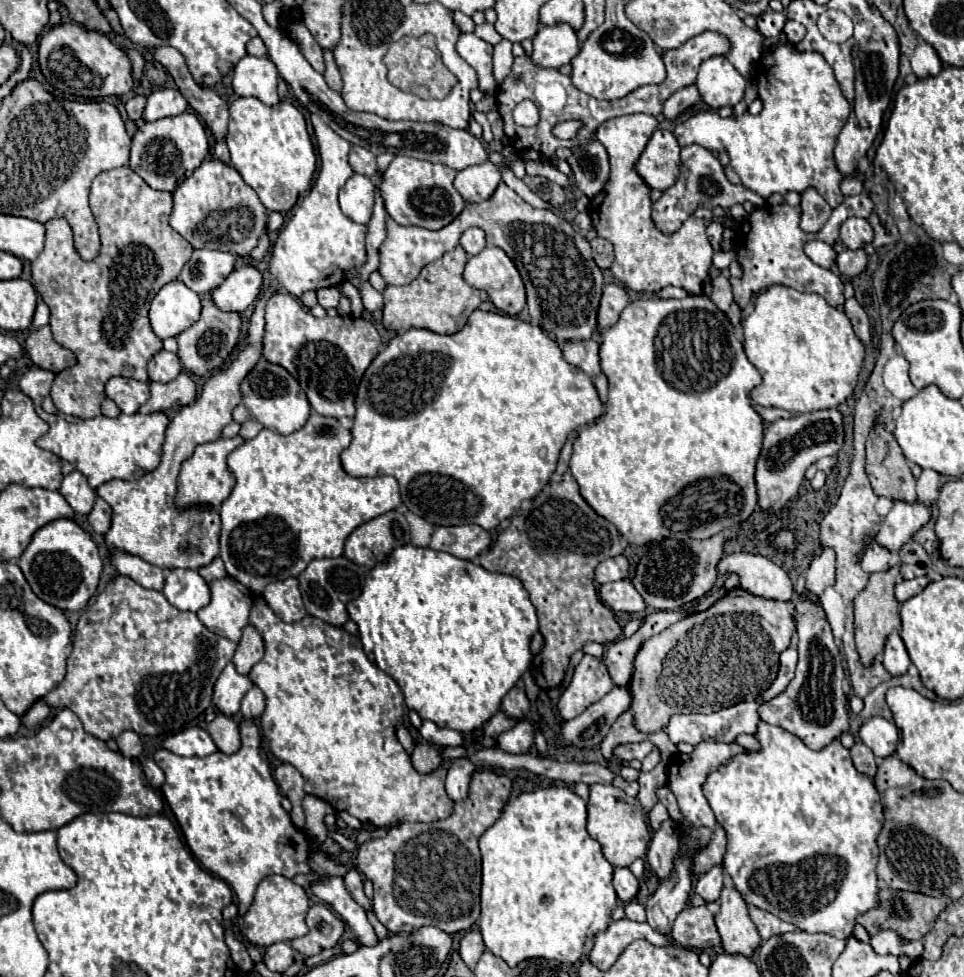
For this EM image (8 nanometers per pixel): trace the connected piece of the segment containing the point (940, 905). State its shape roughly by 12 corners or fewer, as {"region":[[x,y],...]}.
{"region":[[880,890],[856,922],[868,934],[894,930],[918,940],[946,908],[946,896]]}

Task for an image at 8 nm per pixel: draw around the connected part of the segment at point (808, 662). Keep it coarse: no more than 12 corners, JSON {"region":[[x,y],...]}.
{"region":[[792,602],[796,676],[760,718],[822,750],[848,732],[846,674],[822,604]]}

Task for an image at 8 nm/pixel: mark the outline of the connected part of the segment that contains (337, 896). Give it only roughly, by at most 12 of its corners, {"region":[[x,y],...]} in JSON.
{"region":[[322,878],[312,892],[348,924],[362,946],[376,946],[366,912],[342,878]]}

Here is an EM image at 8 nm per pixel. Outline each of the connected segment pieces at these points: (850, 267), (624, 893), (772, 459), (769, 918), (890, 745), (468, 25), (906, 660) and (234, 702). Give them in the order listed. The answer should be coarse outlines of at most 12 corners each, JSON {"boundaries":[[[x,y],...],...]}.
{"boundaries":[[[862,248],[842,250],[838,270],[844,276],[858,276],[868,256]],[[614,868],[614,890],[628,904],[638,880],[628,868]],[[840,410],[766,426],[758,506],[782,510],[844,444]],[[756,906],[750,916],[762,940],[796,930],[794,924],[776,918]],[[876,716],[860,728],[860,738],[886,758],[896,752],[898,728]],[[454,12],[456,26],[462,32],[473,32],[476,24],[470,16]],[[892,632],[884,650],[884,668],[902,676],[910,656],[898,632]],[[226,664],[214,686],[212,702],[226,716],[240,712],[252,688],[248,676]]]}

